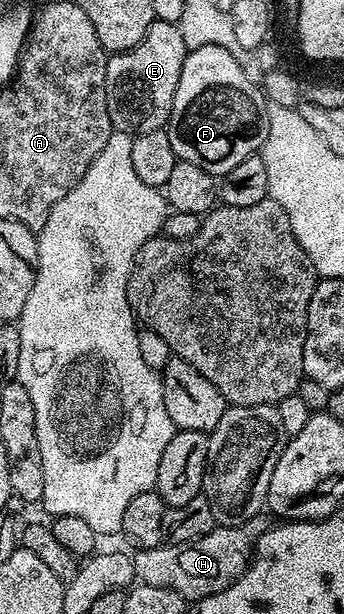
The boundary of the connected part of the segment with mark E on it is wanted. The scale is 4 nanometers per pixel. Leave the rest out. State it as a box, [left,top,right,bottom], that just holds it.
[105,19,186,137]

